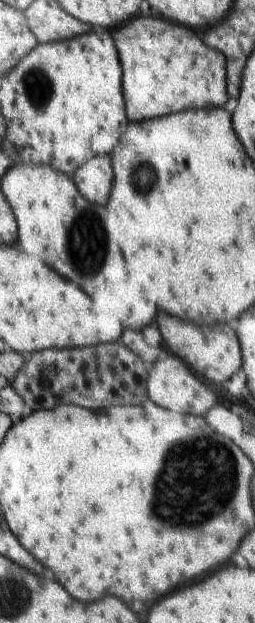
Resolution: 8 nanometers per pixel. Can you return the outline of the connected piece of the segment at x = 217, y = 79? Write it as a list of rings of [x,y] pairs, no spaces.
[[[134,17],[130,23],[118,27],[114,31],[114,41],[118,43],[120,63],[122,63],[122,87],[124,87],[124,99],[126,99],[126,115],[129,123],[140,123],[162,115],[172,115],[180,111],[190,109],[216,109],[224,107],[228,102],[226,91],[226,61],[224,55],[216,49],[210,49],[194,35],[194,31],[180,27],[176,23],[154,19],[154,17]]]

